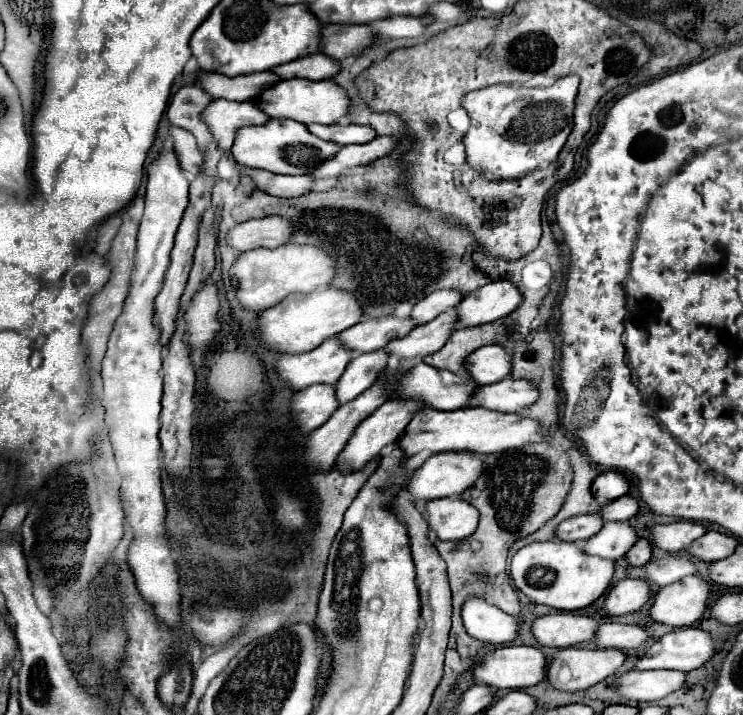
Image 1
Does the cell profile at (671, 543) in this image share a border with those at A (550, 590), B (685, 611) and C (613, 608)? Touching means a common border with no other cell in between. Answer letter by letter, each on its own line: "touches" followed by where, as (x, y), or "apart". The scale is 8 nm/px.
A: apart
B: apart
C: apart

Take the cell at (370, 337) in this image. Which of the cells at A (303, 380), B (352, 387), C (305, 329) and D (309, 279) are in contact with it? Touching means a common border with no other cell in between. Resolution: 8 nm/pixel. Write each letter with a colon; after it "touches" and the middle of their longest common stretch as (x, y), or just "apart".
A: touches (345, 345)
B: touches (368, 352)
C: touches (351, 326)
D: apart

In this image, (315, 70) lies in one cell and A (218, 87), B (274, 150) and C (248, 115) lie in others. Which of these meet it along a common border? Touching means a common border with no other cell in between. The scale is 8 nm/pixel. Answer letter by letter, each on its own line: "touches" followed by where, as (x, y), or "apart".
A: touches (278, 74)
B: apart
C: apart

